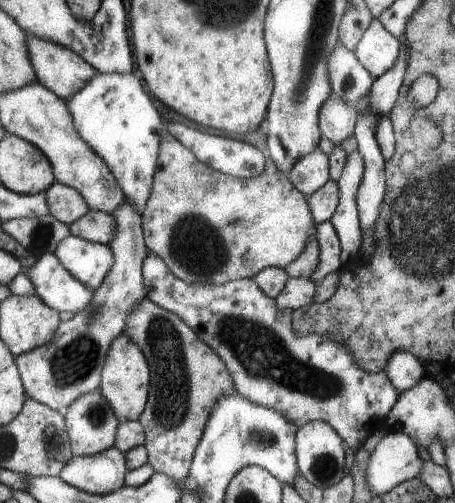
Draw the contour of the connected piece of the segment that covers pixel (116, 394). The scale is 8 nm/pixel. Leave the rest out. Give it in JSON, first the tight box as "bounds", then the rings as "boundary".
{"bounds":[101,334,152,422],"boundary":[[[122,334],[107,357],[101,392],[113,405],[121,422],[137,420],[144,412],[152,383],[152,370],[146,363],[140,348],[128,336]]]}

